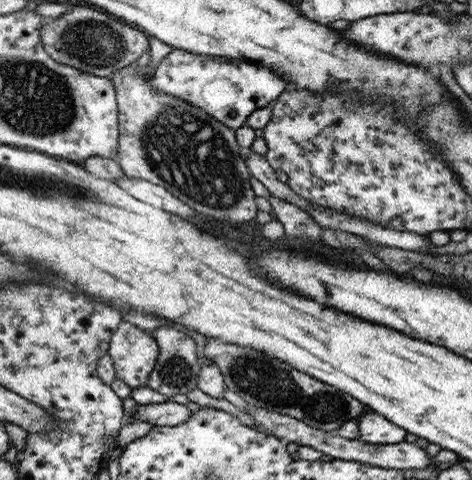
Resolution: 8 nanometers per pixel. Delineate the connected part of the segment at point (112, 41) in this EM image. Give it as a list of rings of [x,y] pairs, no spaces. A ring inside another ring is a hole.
[[[70,6],[59,18],[47,20],[40,29],[43,49],[57,63],[79,69],[98,77],[111,78],[111,74],[136,61],[149,50],[147,38],[139,30],[105,12],[95,12],[83,6]]]

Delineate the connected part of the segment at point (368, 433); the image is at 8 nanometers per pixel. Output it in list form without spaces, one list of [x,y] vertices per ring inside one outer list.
[[[373,412],[357,418],[359,438],[365,444],[397,444],[405,440],[406,431]]]

